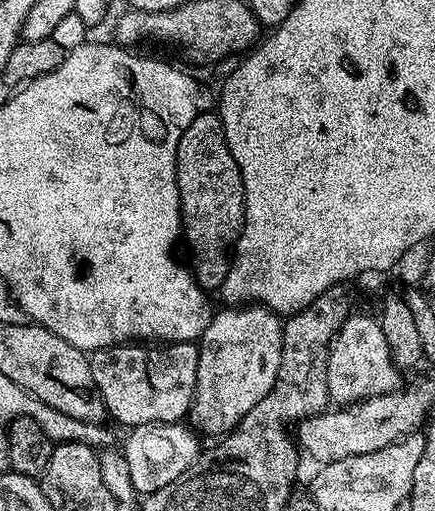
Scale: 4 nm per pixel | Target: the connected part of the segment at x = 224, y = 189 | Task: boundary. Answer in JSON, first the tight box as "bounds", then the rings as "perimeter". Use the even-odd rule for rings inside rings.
{"bounds":[176,110,246,292],"perimeter":[[[213,110],[203,111],[184,129],[176,149],[176,181],[182,206],[181,238],[190,250],[188,266],[203,291],[217,292],[230,272],[234,245],[246,216],[246,202],[236,157],[228,149],[222,119]]]}

